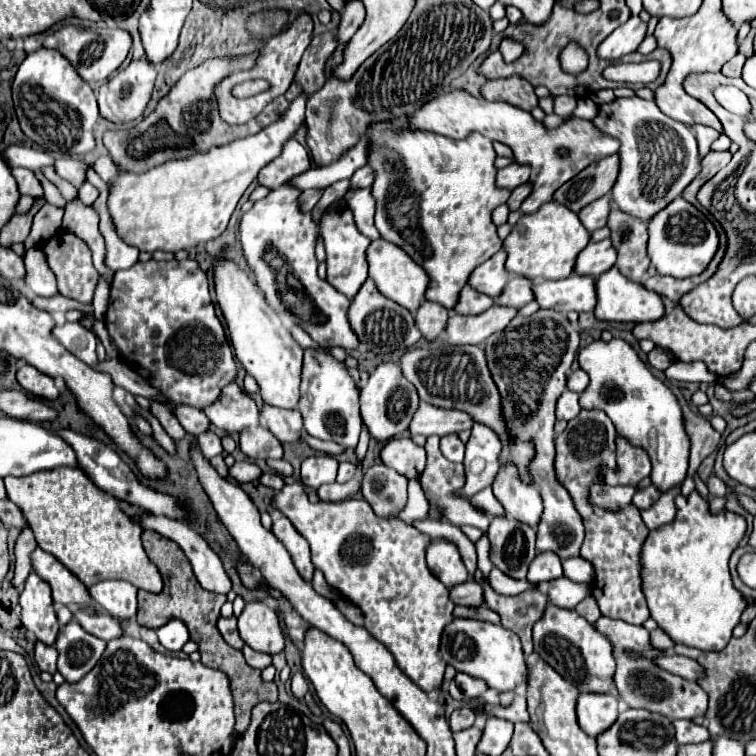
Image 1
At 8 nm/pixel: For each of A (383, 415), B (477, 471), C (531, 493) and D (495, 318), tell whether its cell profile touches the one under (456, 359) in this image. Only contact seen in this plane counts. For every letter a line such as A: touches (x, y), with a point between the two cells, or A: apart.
A: touches (409, 381)
B: touches (494, 432)
C: touches (518, 470)
D: touches (463, 344)

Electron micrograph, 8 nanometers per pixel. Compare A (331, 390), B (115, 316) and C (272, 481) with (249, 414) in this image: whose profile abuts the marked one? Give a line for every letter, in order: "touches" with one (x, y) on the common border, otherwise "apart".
A: apart
B: touches (218, 395)
C: apart

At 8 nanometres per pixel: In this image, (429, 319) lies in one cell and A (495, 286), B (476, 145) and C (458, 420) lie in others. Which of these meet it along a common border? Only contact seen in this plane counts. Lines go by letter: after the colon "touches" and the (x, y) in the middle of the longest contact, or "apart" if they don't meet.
A: apart
B: touches (438, 304)
C: apart

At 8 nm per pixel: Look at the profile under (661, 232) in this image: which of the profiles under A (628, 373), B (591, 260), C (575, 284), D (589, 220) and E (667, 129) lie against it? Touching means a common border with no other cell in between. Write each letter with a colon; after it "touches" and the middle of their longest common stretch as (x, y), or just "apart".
A: apart
B: apart
C: apart
D: apart
E: touches (663, 207)

